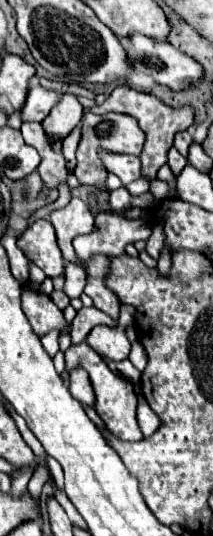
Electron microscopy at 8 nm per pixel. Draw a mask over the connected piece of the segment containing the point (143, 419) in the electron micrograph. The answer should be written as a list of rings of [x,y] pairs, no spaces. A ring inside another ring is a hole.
[[[144,397],[138,399],[138,425],[140,425],[140,431],[142,431],[144,437],[150,437],[158,429],[158,425],[160,425],[156,413],[148,407]]]

